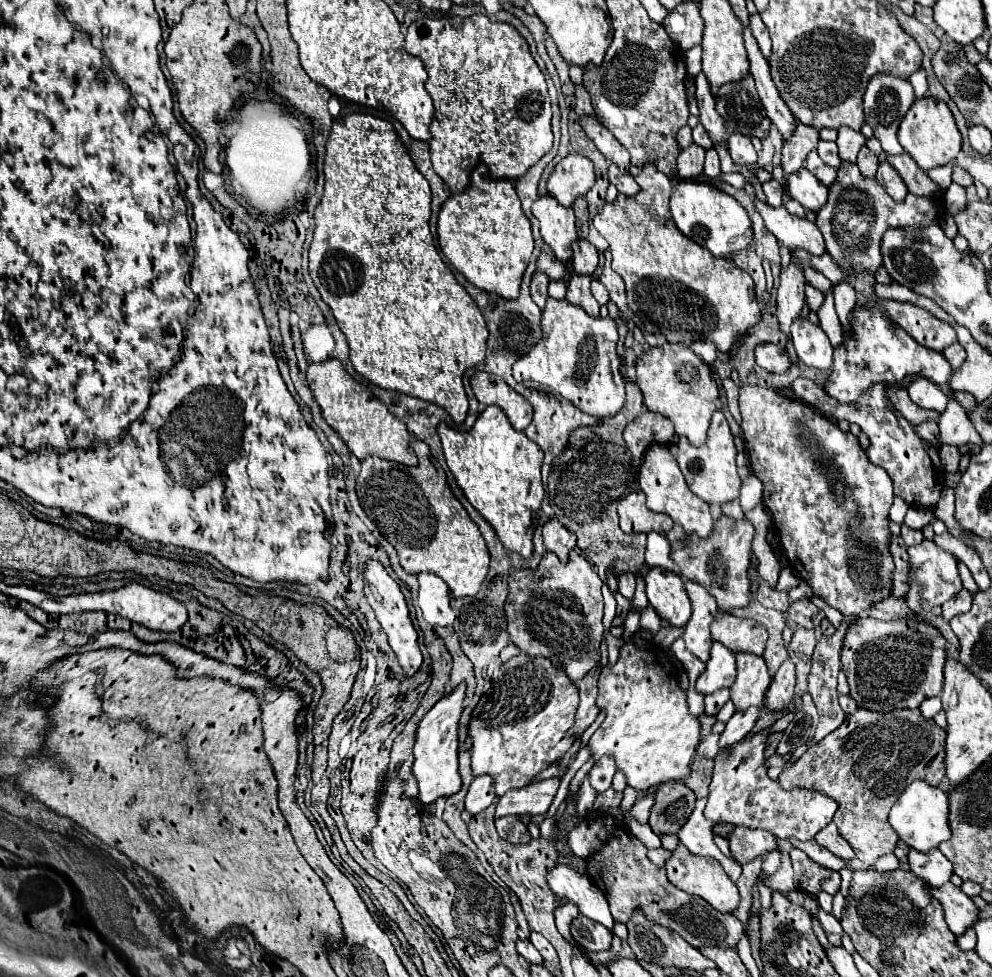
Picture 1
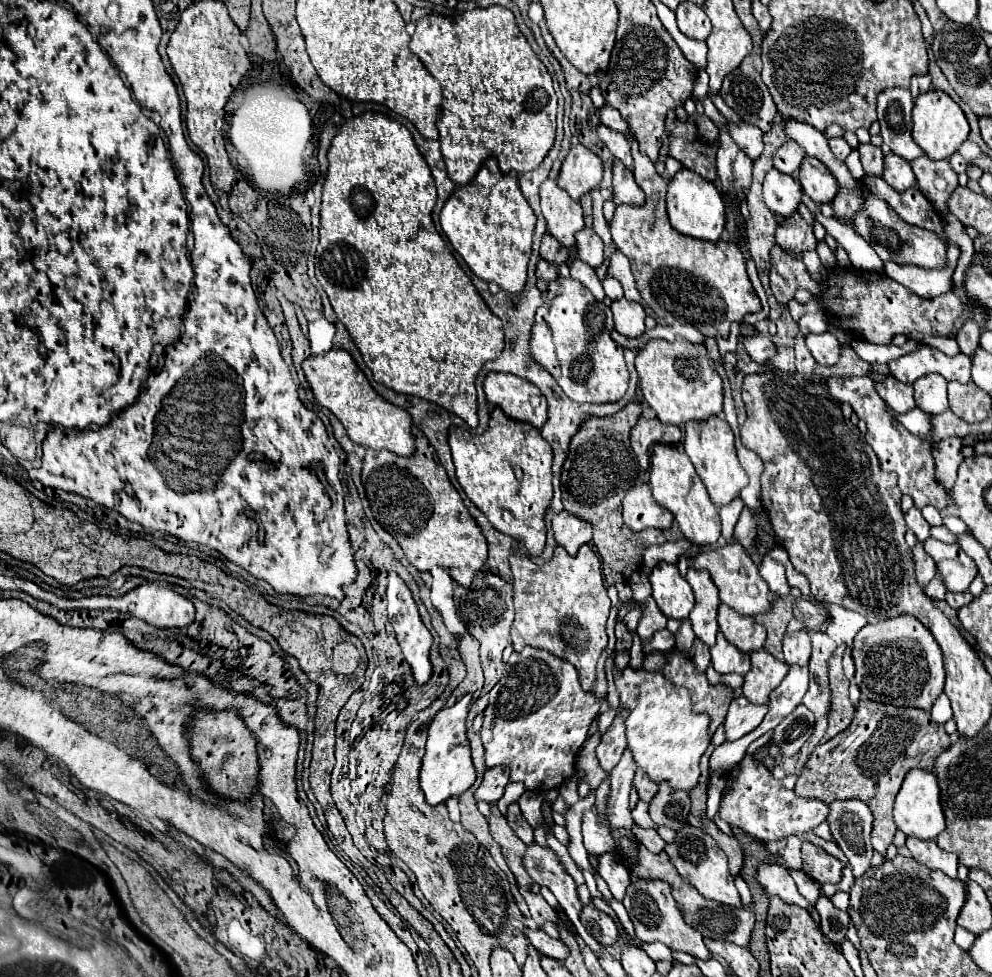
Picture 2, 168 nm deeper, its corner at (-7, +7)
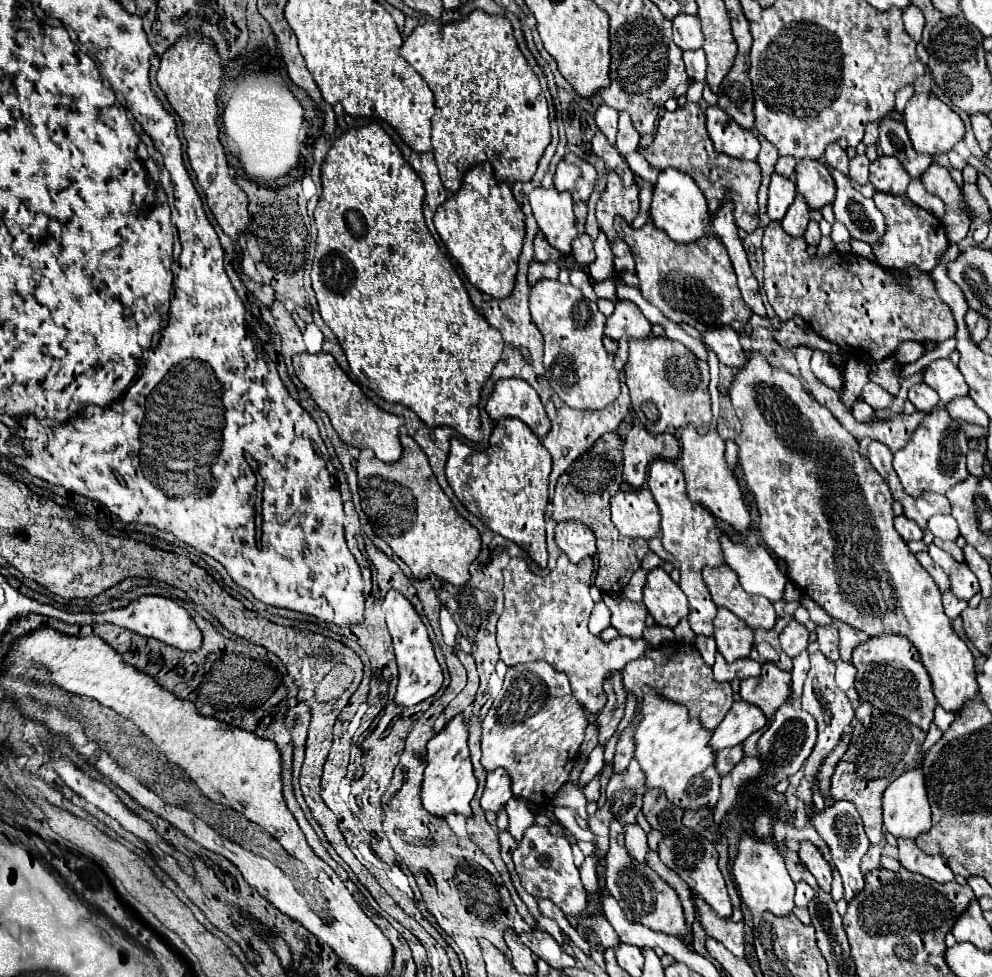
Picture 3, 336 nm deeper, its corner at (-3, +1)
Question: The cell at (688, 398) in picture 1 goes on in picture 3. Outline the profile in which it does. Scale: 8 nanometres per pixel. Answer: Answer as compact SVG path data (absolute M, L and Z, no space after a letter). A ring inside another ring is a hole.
M649 336L645 340L637 340L637 338L629 338L629 358L625 364L625 384L629 386L629 396L631 396L631 404L633 410L637 412L637 418L647 426L649 432L653 434L663 434L665 430L677 430L677 428L685 428L685 424L691 426L709 426L711 422L711 402L709 402L709 366L705 360L699 360L687 346L683 346L681 342L673 342L665 336ZM645 400L653 400L659 408L659 420L655 424L651 424L643 412L641 412L641 404Z

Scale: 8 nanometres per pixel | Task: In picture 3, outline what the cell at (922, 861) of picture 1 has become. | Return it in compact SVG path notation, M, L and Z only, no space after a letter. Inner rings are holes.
M897 838L897 848L899 848L899 862L909 872L917 872L935 882L953 880L953 872L943 856L925 854L921 848L917 848L915 840L909 840L909 838Z

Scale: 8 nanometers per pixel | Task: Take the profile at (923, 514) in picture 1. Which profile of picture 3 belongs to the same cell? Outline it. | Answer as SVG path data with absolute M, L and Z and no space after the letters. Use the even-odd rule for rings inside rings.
M933 516L933 520L929 520L929 530L941 540L957 540L959 536L957 522L951 516Z

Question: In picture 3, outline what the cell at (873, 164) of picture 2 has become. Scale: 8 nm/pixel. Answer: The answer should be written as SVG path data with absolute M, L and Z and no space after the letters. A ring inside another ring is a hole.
M855 156L853 160L849 160L849 178L855 180L857 184L869 182L869 160L867 160L867 156Z

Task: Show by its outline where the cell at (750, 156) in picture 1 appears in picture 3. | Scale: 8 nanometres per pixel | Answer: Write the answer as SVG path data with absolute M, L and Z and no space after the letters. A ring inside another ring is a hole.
M709 106L705 114L706 129L717 152L739 160L757 160L759 140L751 130L741 128L719 106Z

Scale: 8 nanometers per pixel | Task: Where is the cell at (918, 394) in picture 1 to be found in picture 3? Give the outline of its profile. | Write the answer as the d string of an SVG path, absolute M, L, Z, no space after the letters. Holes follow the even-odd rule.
M915 384L913 388L909 388L909 400L915 404L915 408L923 414L931 412L933 406L939 404L939 396L937 392L933 392L933 388L929 388L927 384Z

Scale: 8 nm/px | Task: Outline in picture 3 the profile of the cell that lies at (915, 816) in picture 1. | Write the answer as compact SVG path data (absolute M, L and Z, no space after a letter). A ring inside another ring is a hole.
M915 768L915 770L901 774L897 780L893 780L883 792L881 808L883 808L883 830L885 832L893 836L905 836L905 838L917 838L921 832L927 832L931 828L931 808L927 800L923 770Z

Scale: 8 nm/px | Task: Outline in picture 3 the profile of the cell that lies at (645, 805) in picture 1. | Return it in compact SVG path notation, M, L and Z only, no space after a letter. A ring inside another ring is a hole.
M631 760L625 772L613 772L611 774L611 780L607 784L607 802L591 818L587 818L591 832L595 834L595 854L599 860L609 850L609 824L613 820L617 820L619 824L635 824L635 816L639 814L643 805L645 790L647 790L645 788L645 774L641 772L641 766L637 764L637 760Z

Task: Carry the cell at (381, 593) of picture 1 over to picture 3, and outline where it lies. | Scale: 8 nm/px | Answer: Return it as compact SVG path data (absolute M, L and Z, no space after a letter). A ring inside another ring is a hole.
M389 590L383 600L383 614L385 614L387 626L389 626L389 634L393 638L393 648L395 648L397 668L399 668L395 704L415 706L415 704L431 698L441 688L441 684L443 684L441 666L433 654L433 644L429 642L425 624L421 622L413 604L403 594L399 594L397 590Z

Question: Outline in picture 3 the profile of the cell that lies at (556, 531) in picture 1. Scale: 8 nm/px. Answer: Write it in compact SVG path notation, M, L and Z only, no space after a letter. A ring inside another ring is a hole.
M559 522L555 530L555 542L573 564L585 556L595 556L597 552L593 532L581 522Z

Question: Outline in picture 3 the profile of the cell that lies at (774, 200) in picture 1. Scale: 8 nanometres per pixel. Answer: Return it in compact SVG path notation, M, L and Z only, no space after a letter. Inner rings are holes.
M773 174L771 184L769 184L769 202L767 202L769 218L771 220L783 220L793 198L795 198L795 186L787 178Z

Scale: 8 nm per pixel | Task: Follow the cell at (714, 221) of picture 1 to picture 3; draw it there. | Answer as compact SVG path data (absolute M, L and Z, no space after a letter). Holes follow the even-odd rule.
M665 168L659 172L653 186L653 200L649 208L649 218L657 228L663 228L675 242L693 242L705 236L705 226L711 222L707 212L707 202L697 184L685 172Z

